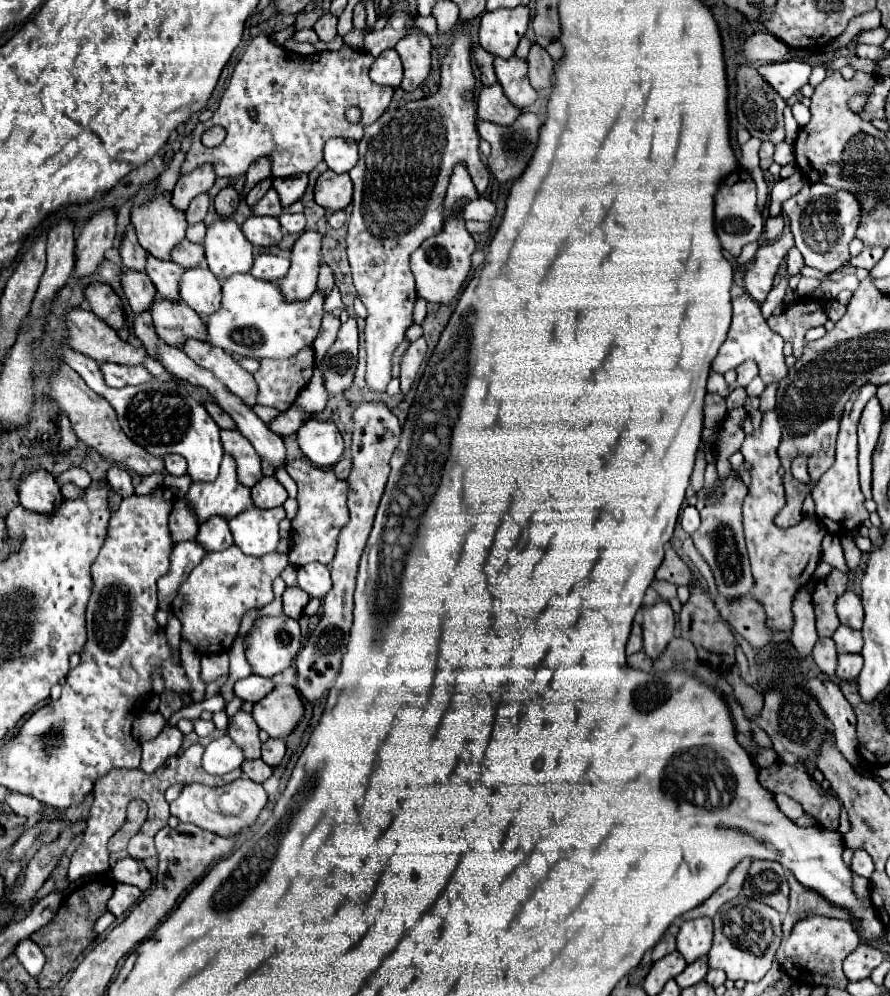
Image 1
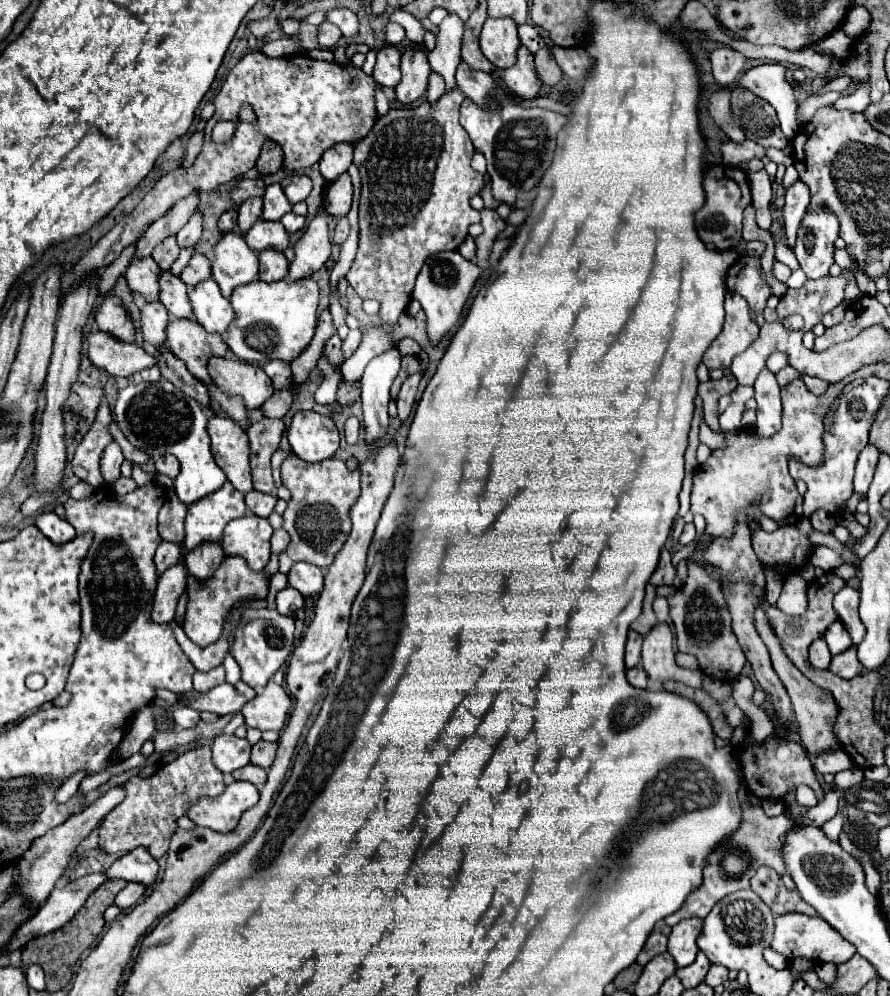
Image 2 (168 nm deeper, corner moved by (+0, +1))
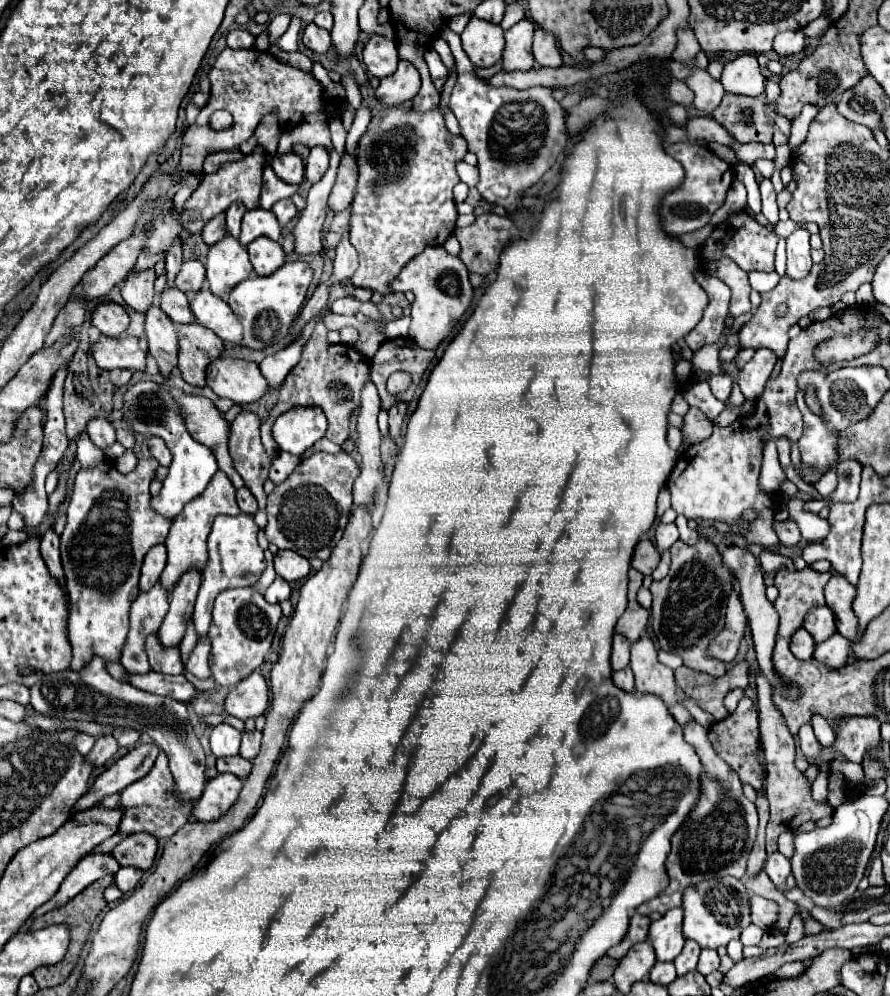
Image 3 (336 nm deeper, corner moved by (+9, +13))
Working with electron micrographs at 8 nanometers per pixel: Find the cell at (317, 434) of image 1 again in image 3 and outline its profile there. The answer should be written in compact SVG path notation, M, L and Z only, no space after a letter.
M298 406L280 414L272 426L280 450L302 456L326 434L326 414L318 406Z

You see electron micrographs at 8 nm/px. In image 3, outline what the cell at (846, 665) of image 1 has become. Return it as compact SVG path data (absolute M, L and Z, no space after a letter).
M832 634L828 640L824 640L822 644L816 646L814 658L830 668L842 668L848 664L850 656L852 656L852 640L844 638L842 634Z

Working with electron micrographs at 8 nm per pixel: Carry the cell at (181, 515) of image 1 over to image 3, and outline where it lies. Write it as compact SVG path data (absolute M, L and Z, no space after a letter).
M156 544L144 556L142 576L140 576L140 590L150 590L150 586L154 586L154 582L160 578L164 566L166 566L166 546Z

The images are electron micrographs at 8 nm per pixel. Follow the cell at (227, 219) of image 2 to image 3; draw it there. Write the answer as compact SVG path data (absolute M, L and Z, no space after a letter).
M224 212L222 214L216 214L210 222L206 222L204 230L202 230L202 238L206 244L214 244L218 242L224 234L226 234L226 222L224 222Z

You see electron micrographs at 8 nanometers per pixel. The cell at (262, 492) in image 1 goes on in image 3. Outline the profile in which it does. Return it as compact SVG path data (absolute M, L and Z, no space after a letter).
M242 486L240 490L236 490L236 500L238 500L240 510L242 510L242 512L246 512L246 514L254 514L254 512L258 510L256 498L254 498L254 494L252 494L246 486Z

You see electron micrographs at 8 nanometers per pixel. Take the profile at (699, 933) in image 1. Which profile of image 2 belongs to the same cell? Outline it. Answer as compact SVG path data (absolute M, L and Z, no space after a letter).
M699 918L681 920L679 924L673 926L673 930L669 934L667 952L673 956L673 960L679 968L683 968L695 960L695 956L699 952L695 940L701 934L701 926L703 926L703 920L699 920Z

